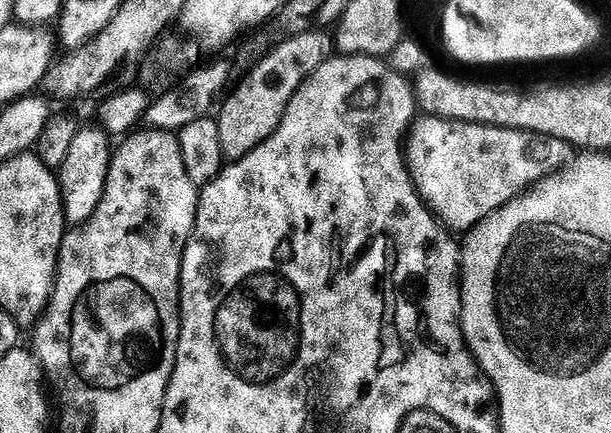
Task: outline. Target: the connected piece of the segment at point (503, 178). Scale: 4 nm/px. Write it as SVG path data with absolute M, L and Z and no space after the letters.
M437 118L415 119L404 141L404 151L406 153L406 164L410 167L410 177L416 186L416 190L420 194L420 198L426 203L427 208L438 217L439 221L454 234L465 234L469 232L470 229L478 225L481 220L487 220L493 212L499 212L506 204L510 204L513 200L517 200L519 196L525 194L534 187L534 185L540 183L546 177L556 172L561 172L563 168L571 163L572 159L571 145L565 144L560 138L548 136L541 140L536 138L533 132L521 132L515 128L494 128L491 125L486 124L454 123L448 120L439 120Z

